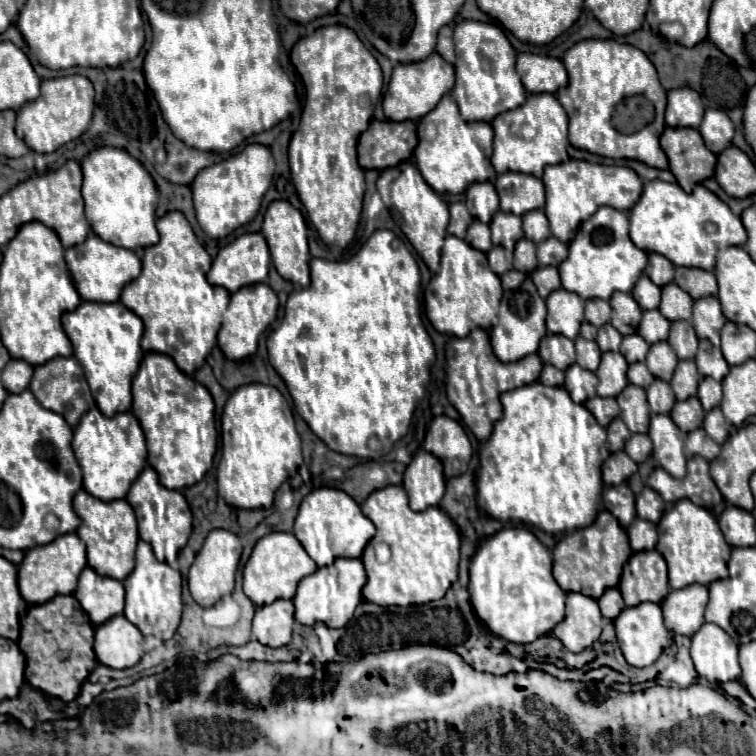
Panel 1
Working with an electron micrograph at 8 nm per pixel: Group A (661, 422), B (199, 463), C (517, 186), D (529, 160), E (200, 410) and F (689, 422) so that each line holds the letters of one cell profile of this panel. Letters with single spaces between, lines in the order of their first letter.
A
B E
C
D
F

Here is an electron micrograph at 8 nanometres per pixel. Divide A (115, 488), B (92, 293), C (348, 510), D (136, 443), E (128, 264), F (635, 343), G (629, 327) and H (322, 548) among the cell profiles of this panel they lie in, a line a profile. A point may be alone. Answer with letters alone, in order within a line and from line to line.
A D
B E
C H
F
G

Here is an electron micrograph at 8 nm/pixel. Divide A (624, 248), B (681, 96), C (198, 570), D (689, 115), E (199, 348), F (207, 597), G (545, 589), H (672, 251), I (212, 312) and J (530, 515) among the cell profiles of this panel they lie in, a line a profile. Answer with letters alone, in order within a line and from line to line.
A
B D
C F
E I
G
H
J

